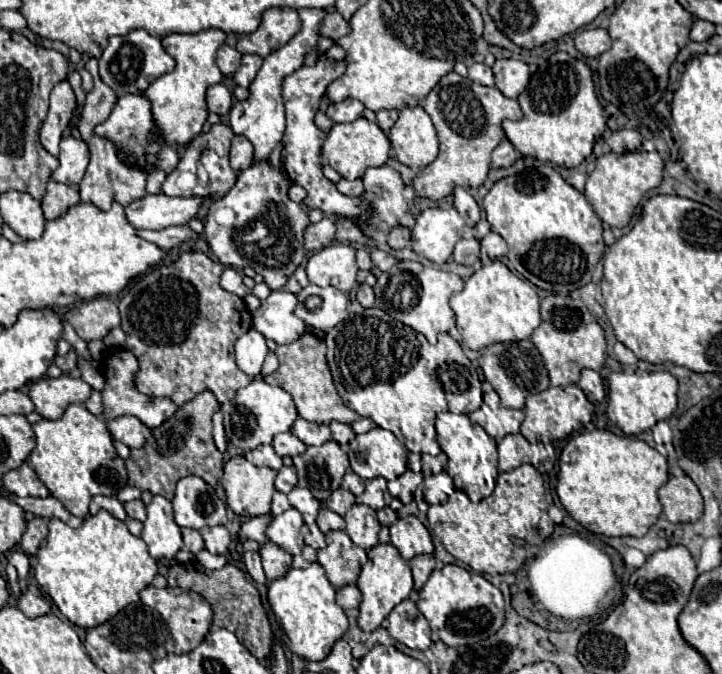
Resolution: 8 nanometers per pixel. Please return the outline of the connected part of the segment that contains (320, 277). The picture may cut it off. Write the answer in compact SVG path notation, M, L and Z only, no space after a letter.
M330 244L314 252L306 264L308 280L322 288L332 284L340 292L350 292L358 274L354 252L356 250L346 244Z

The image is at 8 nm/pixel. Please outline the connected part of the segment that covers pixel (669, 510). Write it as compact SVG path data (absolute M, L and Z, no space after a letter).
M672 476L658 490L658 498L670 522L696 522L702 516L702 496L688 476Z

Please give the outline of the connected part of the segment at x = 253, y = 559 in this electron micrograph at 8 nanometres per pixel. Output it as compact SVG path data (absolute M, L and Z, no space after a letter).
M244 552L244 564L246 564L246 570L254 582L258 582L258 584L266 582L266 574L264 574L262 560L260 560L258 552Z

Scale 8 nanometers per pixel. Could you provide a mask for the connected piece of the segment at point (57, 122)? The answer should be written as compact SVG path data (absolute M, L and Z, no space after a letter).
M68 80L58 82L50 92L50 110L38 130L42 148L48 150L52 156L58 156L58 150L60 150L58 144L60 144L64 128L70 122L74 108L76 108L76 98L74 98L72 86L68 84Z

